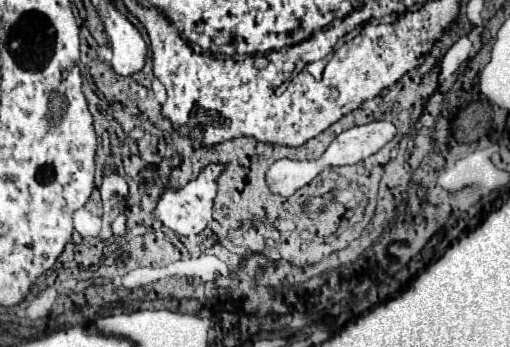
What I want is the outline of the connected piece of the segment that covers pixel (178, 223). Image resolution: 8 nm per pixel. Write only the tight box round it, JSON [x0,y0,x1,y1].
[153,163,227,235]

